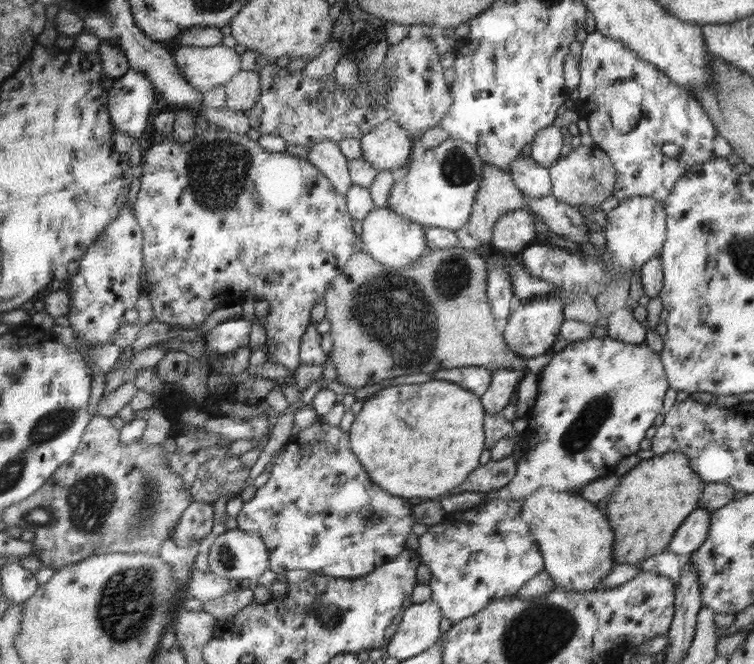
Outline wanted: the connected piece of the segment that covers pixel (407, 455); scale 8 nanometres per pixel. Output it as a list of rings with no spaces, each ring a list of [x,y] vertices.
[[[430,380],[426,384],[399,384],[396,386],[384,387],[372,398],[365,400],[361,411],[355,416],[354,422],[349,432],[349,443],[353,453],[361,461],[366,464],[366,472],[370,472],[370,476],[374,476],[374,480],[378,480],[378,484],[382,484],[382,488],[386,488],[386,492],[394,492],[394,496],[400,496],[402,499],[408,500],[438,500],[440,494],[450,492],[452,488],[460,486],[474,468],[480,466],[480,454],[484,450],[484,430],[482,430],[482,422],[484,422],[484,409],[482,408],[481,397],[470,392],[469,389],[462,388],[461,385],[452,384],[446,380]]]

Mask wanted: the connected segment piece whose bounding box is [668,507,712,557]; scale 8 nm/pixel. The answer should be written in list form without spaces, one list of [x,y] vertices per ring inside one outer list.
[[[699,507],[682,523],[680,530],[673,536],[668,550],[685,557],[692,555],[709,538],[711,522],[712,514]]]

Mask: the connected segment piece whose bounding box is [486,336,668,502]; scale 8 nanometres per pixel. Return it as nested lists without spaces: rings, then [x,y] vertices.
[[[608,336],[590,337],[569,342],[538,374],[538,396],[526,416],[528,426],[523,437],[528,441],[527,451],[516,462],[516,475],[500,490],[486,491],[489,500],[516,500],[540,487],[550,487],[556,492],[577,490],[594,480],[594,468],[604,477],[604,468],[614,468],[622,458],[640,450],[646,430],[660,416],[662,400],[668,390],[664,362],[654,349],[642,344],[630,344]]]

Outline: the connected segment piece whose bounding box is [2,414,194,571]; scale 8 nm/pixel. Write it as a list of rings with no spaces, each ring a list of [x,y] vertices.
[[[94,415],[92,422],[90,422],[85,431],[84,438],[82,438],[81,446],[78,446],[76,454],[68,460],[68,462],[61,464],[61,468],[36,492],[36,494],[29,496],[29,499],[22,503],[14,504],[13,507],[2,512],[2,522],[6,528],[11,525],[17,526],[24,530],[34,532],[34,539],[31,540],[34,544],[34,556],[38,556],[42,560],[42,564],[56,569],[65,567],[68,564],[74,564],[99,553],[112,552],[126,552],[126,554],[140,554],[140,552],[152,554],[160,554],[162,552],[162,544],[170,539],[174,528],[181,522],[181,516],[184,514],[186,508],[193,503],[192,493],[186,489],[185,480],[182,479],[177,472],[170,470],[168,459],[166,459],[166,451],[162,449],[162,444],[146,444],[142,443],[141,439],[132,443],[122,443],[121,430],[115,428],[109,417]]]

